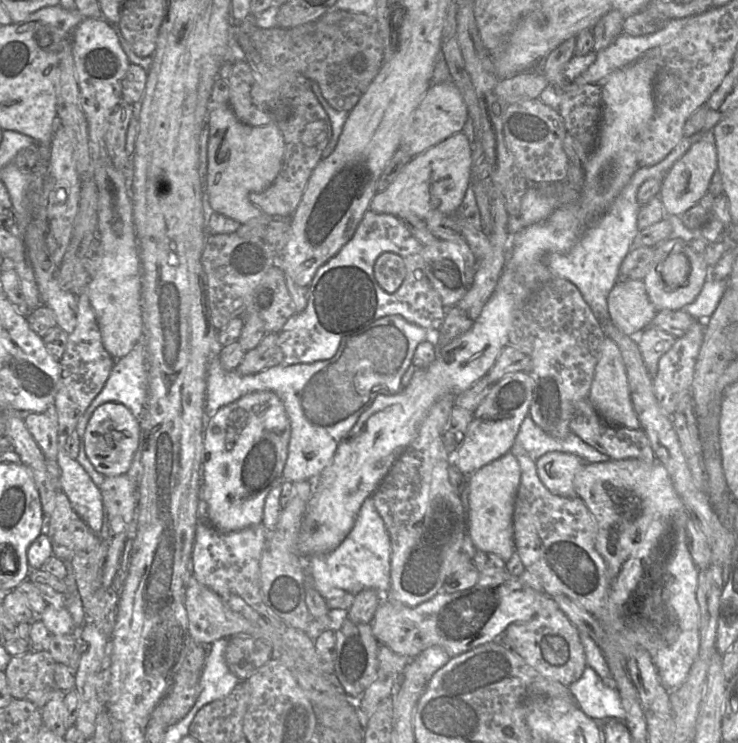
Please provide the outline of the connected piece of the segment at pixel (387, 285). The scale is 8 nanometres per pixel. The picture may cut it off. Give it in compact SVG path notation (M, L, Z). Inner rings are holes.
M383 253L376 259L374 277L386 292L395 292L403 283L405 276L405 262L398 254Z

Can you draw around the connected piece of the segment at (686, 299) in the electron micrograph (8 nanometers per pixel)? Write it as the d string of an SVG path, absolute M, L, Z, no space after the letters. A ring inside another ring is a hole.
M671 237L654 245L654 247L660 247L670 240L674 240L675 244L679 246L679 253L681 252L686 256L690 269L684 283L678 286L669 286L664 283L657 270L657 264L651 264L643 281L648 297L657 311L680 310L692 303L709 279L709 266L704 259L705 252L697 253L684 240Z

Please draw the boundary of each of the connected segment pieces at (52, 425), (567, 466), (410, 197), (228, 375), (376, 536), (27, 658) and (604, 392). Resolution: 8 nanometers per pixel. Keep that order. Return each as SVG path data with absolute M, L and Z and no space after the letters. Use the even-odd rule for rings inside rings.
M55 408L43 412L24 413L24 422L48 461L57 462L59 444L59 421Z
M549 452L549 453L546 453L544 454L543 456L539 457L536 461L536 467L537 467L537 473L538 473L538 476L541 480L541 482L553 493L553 494L556 494L556 495L559 495L559 496L562 496L562 497L576 497L576 492L575 492L575 489L574 489L574 478L575 478L575 475L582 469L582 467L586 464L591 464L591 463L586 463L584 462L579 456L577 455L574 455L574 454L570 454L570 453L562 453L562 452Z
M462 132L455 133L422 154L411 158L387 189L375 194L369 209L376 213L393 215L400 220L410 216L420 216L426 220L427 215L432 212L455 215L467 189L470 184L472 185L471 164L472 152L469 140Z
M389 315L345 334L332 358L313 363L281 364L256 374L241 375L237 371L223 369L219 356L214 356L207 369L206 415L212 416L221 407L248 393L256 391L274 392L283 402L291 428L283 478L292 483L313 481L330 465L340 443L352 430L362 413L372 405L376 397L379 395L395 395L407 386L402 384L402 377L412 366L412 359L417 346L428 340L429 337L430 332L428 330L408 322L401 316Z
M367 498L361 505L354 525L334 550L315 554L308 558L307 565L312 575L314 586L324 598L339 593L353 593L373 589L389 597L391 542L384 522L374 507L372 498Z
M29 650L21 655L11 657L4 673L11 696L14 699L25 699L32 704L42 706L54 690L59 690L54 684L54 668L57 662L47 651Z
M608 336L605 337L600 348L589 392L589 400L608 424L629 429L641 429L639 418L631 401L627 372L621 352L614 341Z

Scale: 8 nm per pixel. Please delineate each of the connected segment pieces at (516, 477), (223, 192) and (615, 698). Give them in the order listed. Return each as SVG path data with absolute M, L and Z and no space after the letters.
M509 452L467 476L469 478L467 533L471 542L477 549L496 554L506 562L516 553L513 514L521 480L519 461Z
M211 102L208 119L208 168L205 189L211 209L241 224L262 222L266 225L273 217L255 206L250 200L250 194L267 190L279 174L285 151L282 133L271 124L254 127L243 123L228 102Z
M586 667L580 679L569 686L569 689L578 707L588 717L597 721L623 721L625 719L626 711L619 692L607 686L592 668Z

